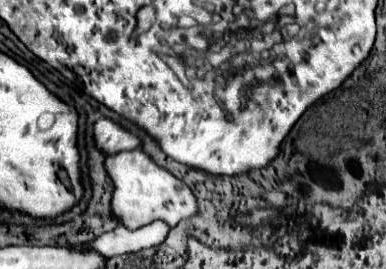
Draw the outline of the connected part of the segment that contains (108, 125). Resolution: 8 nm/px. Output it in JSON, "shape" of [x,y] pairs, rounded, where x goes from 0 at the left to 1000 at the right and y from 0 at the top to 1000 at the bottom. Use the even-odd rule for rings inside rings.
{"shape":[[[256,439],[246,454],[241,491],[251,543],[277,572],[303,572],[313,558],[350,558],[370,535],[355,498],[334,491],[329,476],[319,476],[308,454],[293,454],[288,439]]]}

